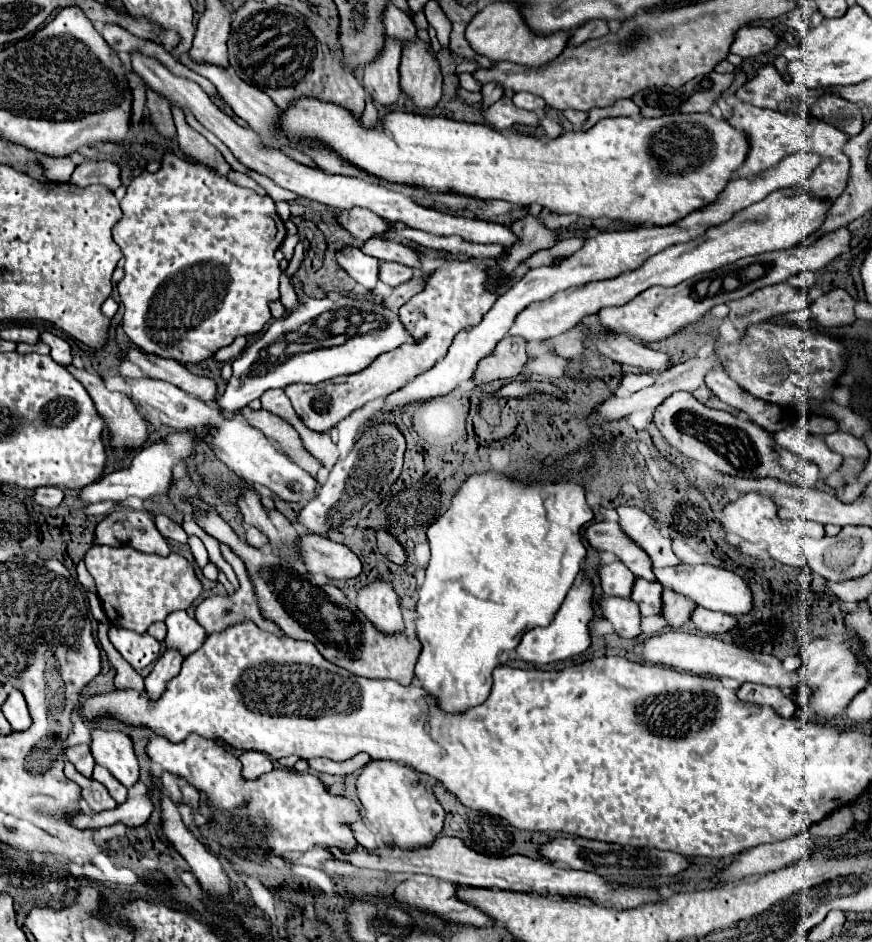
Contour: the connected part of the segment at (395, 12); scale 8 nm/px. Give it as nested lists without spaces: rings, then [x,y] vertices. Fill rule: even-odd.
[[[387,4],[387,10],[383,10],[383,26],[387,36],[399,38],[403,44],[407,40],[415,40],[417,38],[417,30],[413,20],[399,8],[395,8],[393,4]]]

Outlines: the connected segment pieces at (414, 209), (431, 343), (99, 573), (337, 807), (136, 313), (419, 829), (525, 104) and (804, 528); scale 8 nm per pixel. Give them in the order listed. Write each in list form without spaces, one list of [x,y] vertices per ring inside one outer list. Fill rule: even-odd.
[[[131,50],[129,52],[129,60],[133,70],[147,82],[147,86],[151,86],[153,90],[161,92],[163,96],[167,96],[173,104],[181,106],[183,110],[191,110],[193,116],[207,128],[211,130],[231,152],[233,156],[247,166],[249,170],[255,170],[263,176],[269,176],[277,186],[291,190],[303,198],[321,202],[325,206],[337,208],[337,210],[351,210],[355,206],[359,208],[367,208],[373,214],[389,220],[389,222],[403,222],[411,228],[419,228],[437,236],[449,236],[449,234],[457,234],[469,242],[479,242],[479,244],[501,244],[501,246],[513,246],[517,242],[517,236],[511,232],[511,228],[501,226],[501,224],[491,224],[491,222],[483,222],[477,218],[465,218],[465,216],[453,216],[453,214],[445,214],[433,208],[425,208],[421,204],[417,204],[415,200],[411,200],[409,196],[403,196],[387,186],[375,184],[375,182],[367,182],[363,178],[353,178],[353,176],[335,176],[335,174],[327,174],[319,168],[309,168],[303,166],[295,160],[291,160],[289,156],[285,156],[281,150],[275,148],[267,148],[263,146],[263,138],[259,134],[255,134],[251,128],[241,128],[239,124],[235,124],[227,114],[223,114],[211,100],[209,96],[203,92],[203,88],[183,76],[175,76],[171,70],[167,70],[155,56],[147,56],[139,50]]]
[[[449,260],[447,264],[431,272],[425,290],[415,294],[399,310],[401,322],[405,324],[409,332],[413,332],[413,336],[417,338],[417,344],[407,344],[387,354],[381,354],[369,368],[357,374],[339,376],[339,378],[315,384],[315,386],[311,384],[287,386],[285,392],[297,416],[313,432],[329,432],[343,418],[347,418],[353,410],[363,408],[369,400],[375,400],[379,396],[399,390],[407,380],[435,366],[435,362],[445,358],[447,348],[453,342],[453,336],[467,326],[479,324],[481,312],[489,312],[491,306],[495,304],[497,294],[493,288],[489,290],[489,280],[491,278],[485,268],[473,266],[471,262],[459,262],[459,260]]]
[[[93,546],[85,556],[85,566],[95,578],[99,600],[109,622],[139,634],[147,632],[153,622],[165,620],[171,612],[187,610],[203,590],[193,566],[175,552],[161,558],[137,552],[131,546]]]
[[[191,734],[181,742],[169,742],[155,736],[149,740],[145,752],[151,762],[171,774],[183,776],[199,792],[207,794],[213,810],[223,810],[237,818],[249,816],[255,826],[265,830],[271,852],[283,856],[293,866],[321,868],[325,860],[333,860],[333,854],[329,852],[331,846],[339,846],[343,852],[351,852],[357,846],[353,832],[347,826],[349,822],[363,820],[357,806],[349,798],[329,794],[321,780],[311,774],[273,770],[257,780],[243,780],[239,758],[217,746],[217,742],[205,740],[197,734]],[[243,800],[249,800],[249,806],[243,808]]]
[[[165,154],[159,172],[143,172],[129,184],[121,212],[121,220],[113,226],[113,240],[125,258],[125,276],[117,292],[125,306],[123,330],[139,350],[179,364],[199,364],[237,336],[261,332],[271,320],[269,302],[279,298],[281,274],[275,250],[287,230],[269,196],[241,188],[201,164]]]
[[[371,760],[363,766],[355,786],[357,786],[357,798],[365,806],[367,820],[379,826],[379,838],[383,844],[417,848],[427,846],[441,836],[445,810],[437,802],[433,792],[421,786],[419,776],[411,766],[399,762]]]
[[[517,92],[513,96],[513,102],[515,102],[517,108],[525,108],[525,110],[543,110],[545,108],[543,98],[539,98],[531,92]]]
[[[747,492],[747,494],[739,496],[735,502],[727,504],[727,508],[723,510],[721,524],[725,526],[727,532],[733,532],[733,534],[737,534],[737,536],[741,536],[749,542],[765,542],[769,546],[771,558],[775,558],[781,564],[789,564],[789,566],[805,566],[805,560],[801,556],[803,538],[825,536],[823,526],[817,524],[817,522],[809,522],[809,520],[803,520],[803,518],[781,520],[777,516],[775,502],[771,502],[771,498],[767,498],[763,494],[755,494],[755,492]]]

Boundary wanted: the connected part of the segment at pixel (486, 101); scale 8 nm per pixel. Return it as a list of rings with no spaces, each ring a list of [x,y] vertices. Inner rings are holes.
[[[489,82],[487,86],[483,86],[483,104],[481,108],[487,108],[491,104],[495,104],[501,96],[503,96],[503,86],[495,86],[495,82]]]

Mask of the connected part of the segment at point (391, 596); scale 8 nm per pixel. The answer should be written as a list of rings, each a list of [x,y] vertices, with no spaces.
[[[373,580],[357,592],[357,608],[385,634],[403,632],[399,596],[387,580]]]

